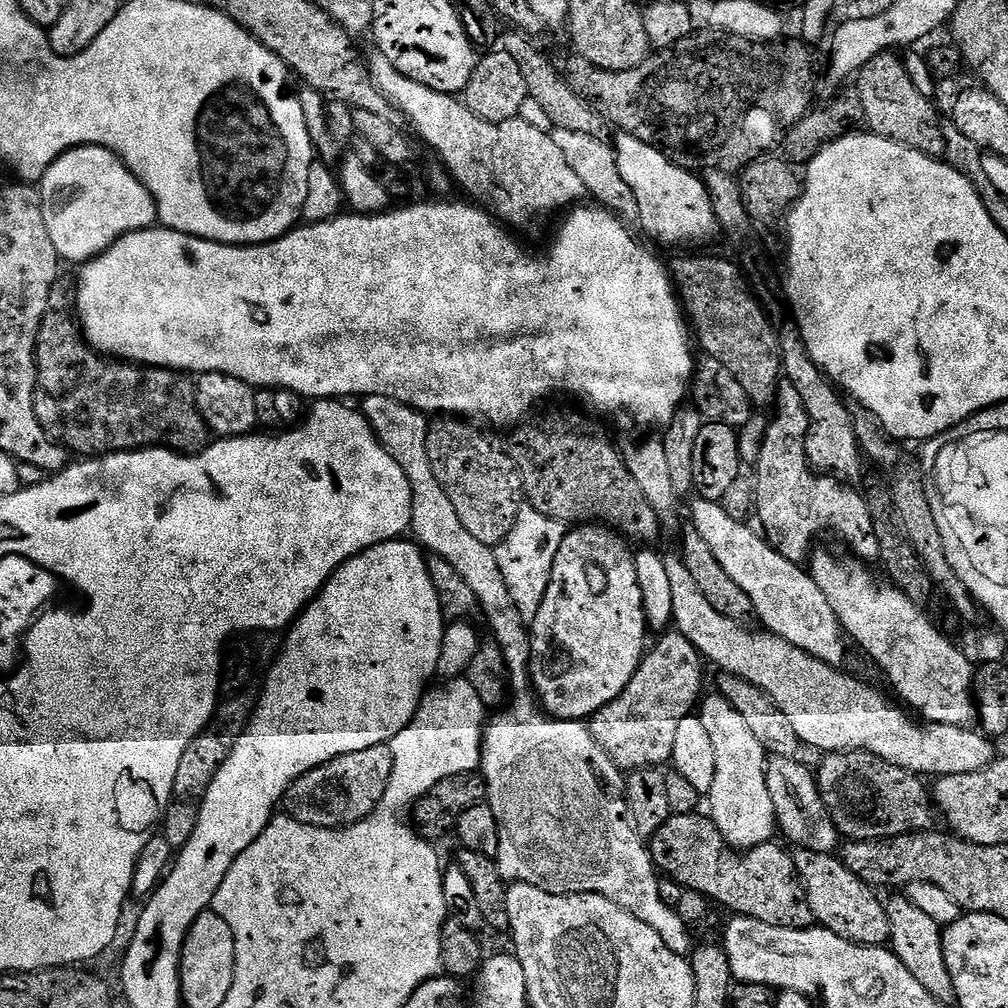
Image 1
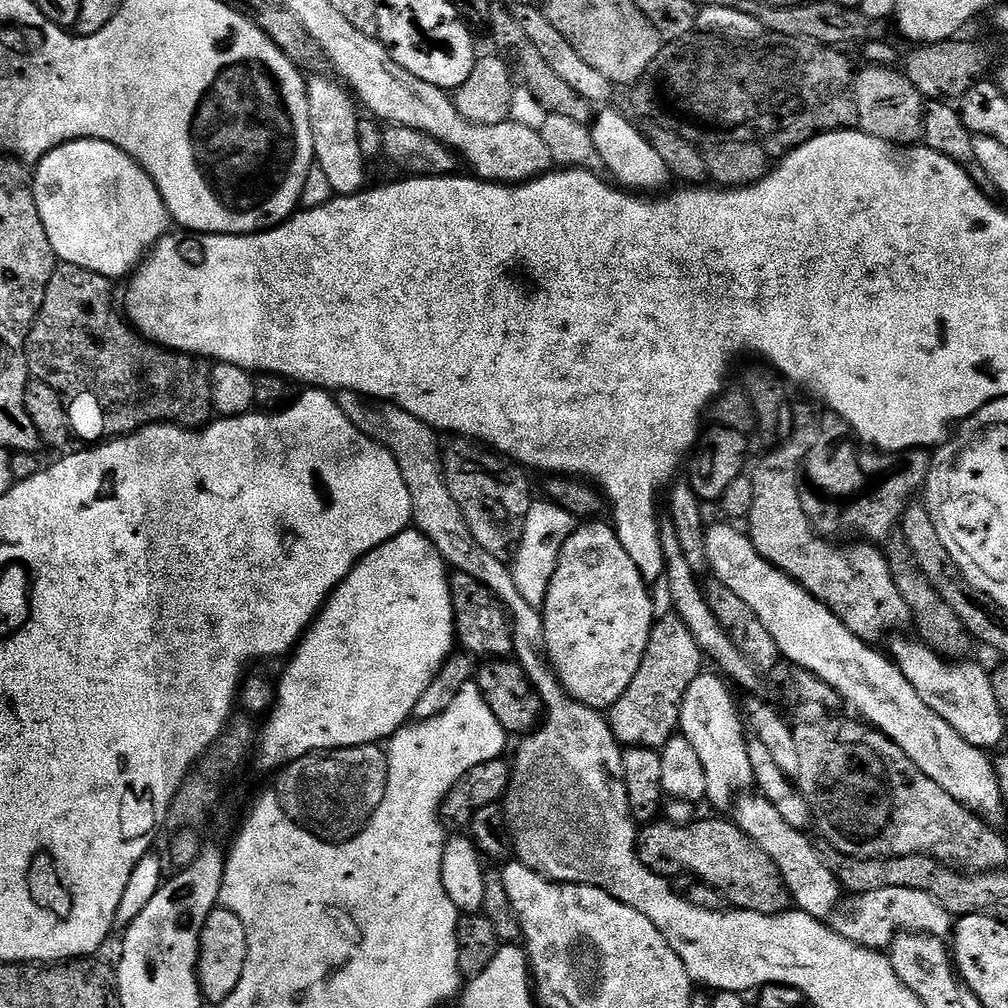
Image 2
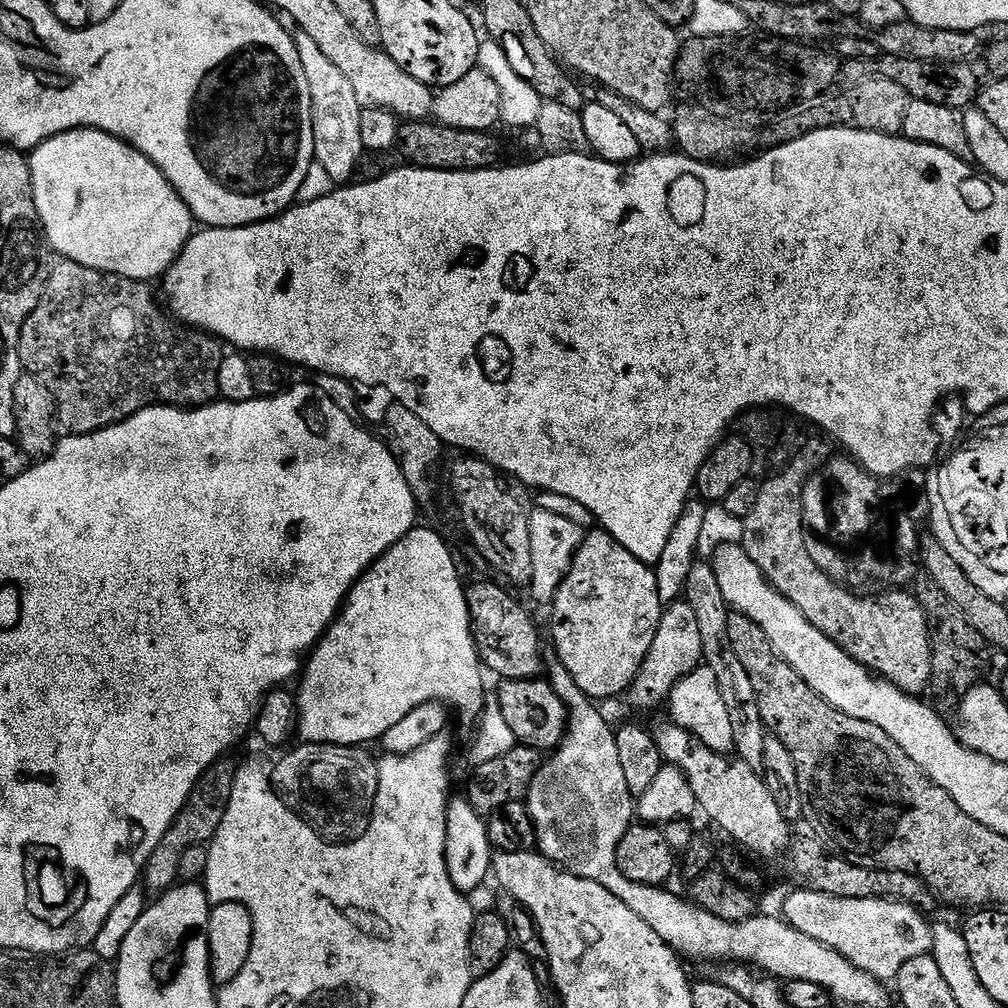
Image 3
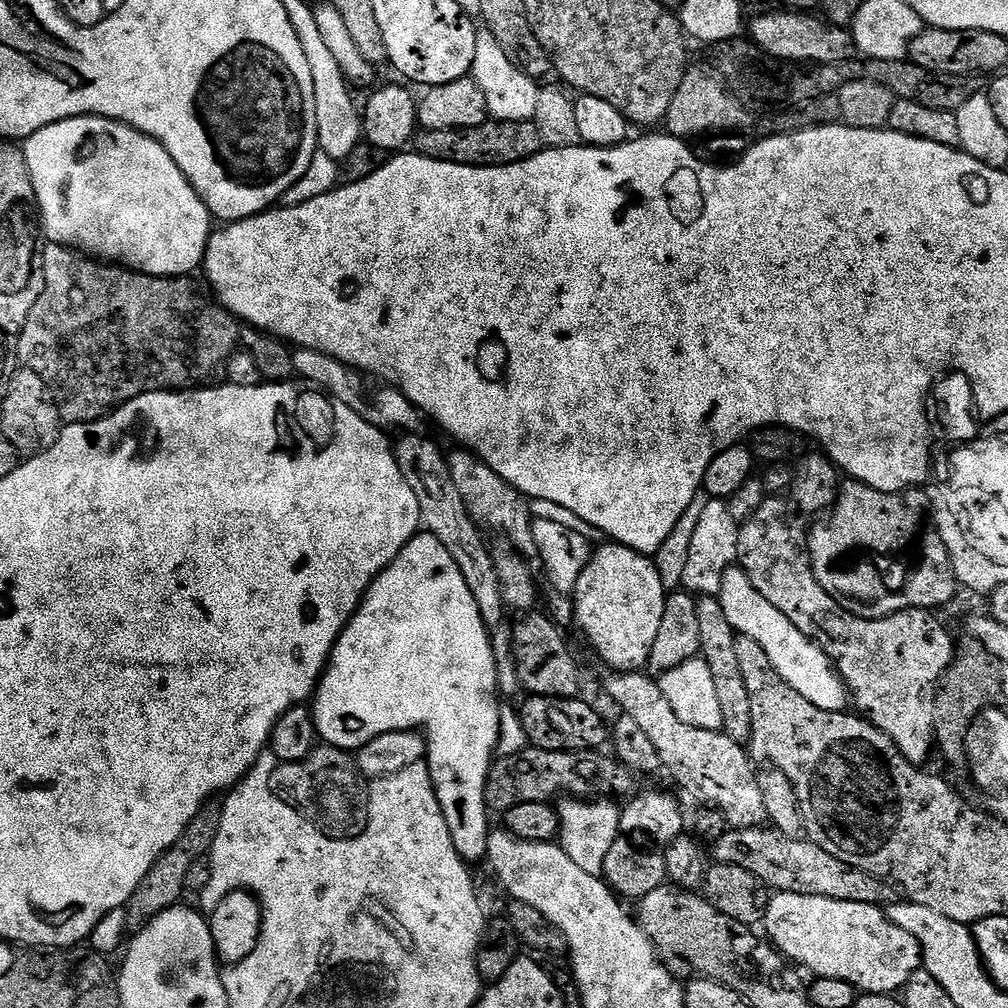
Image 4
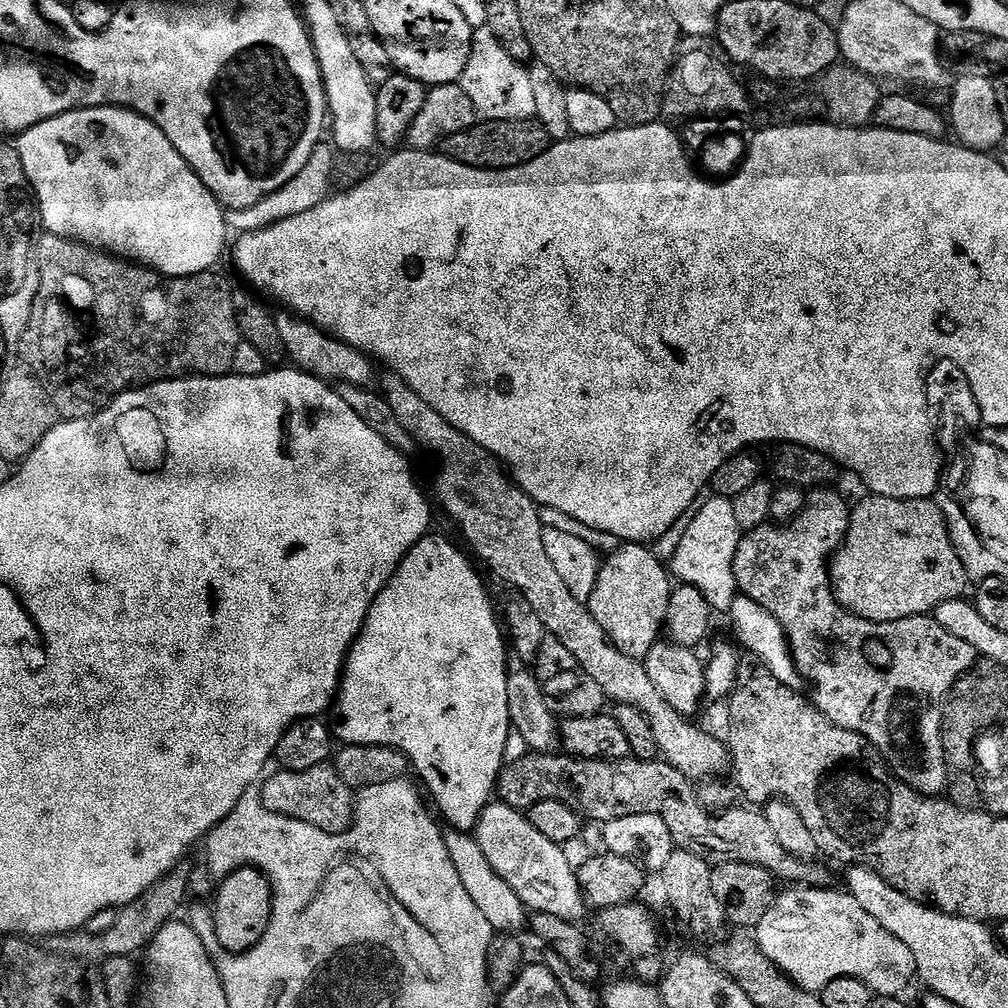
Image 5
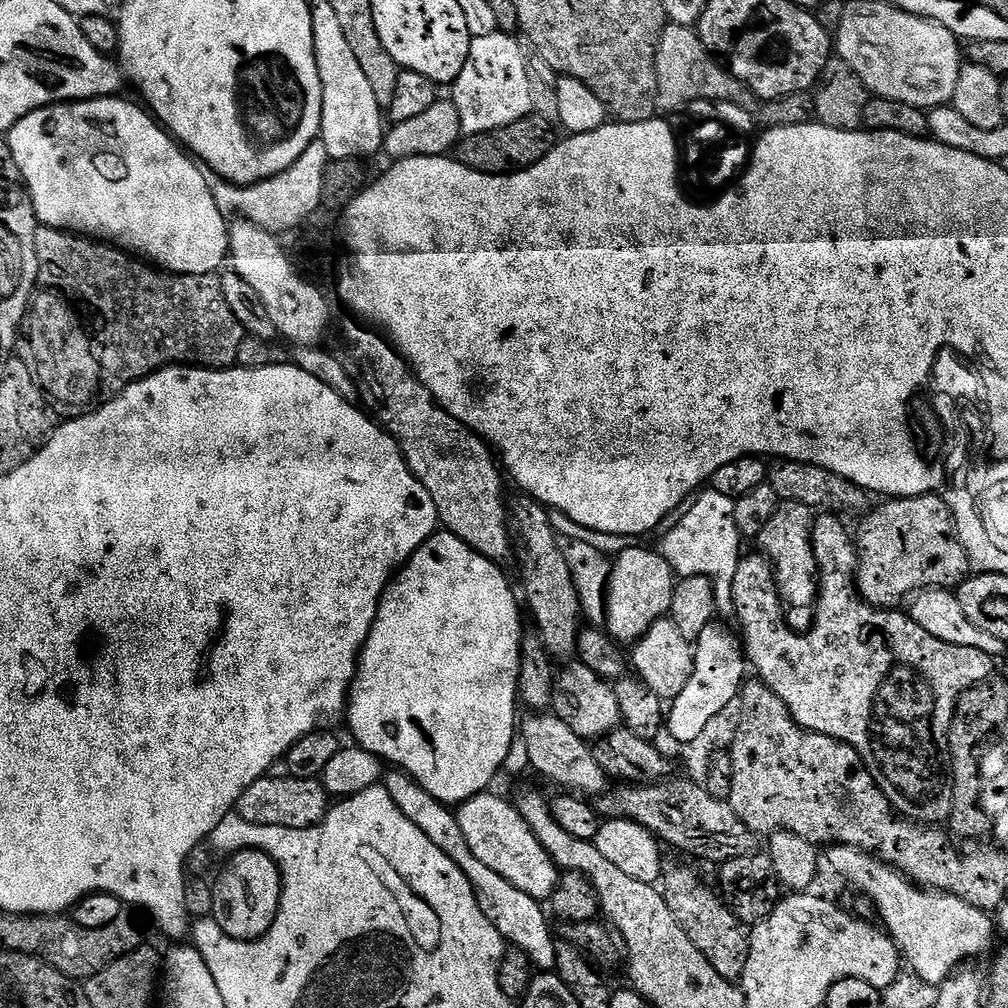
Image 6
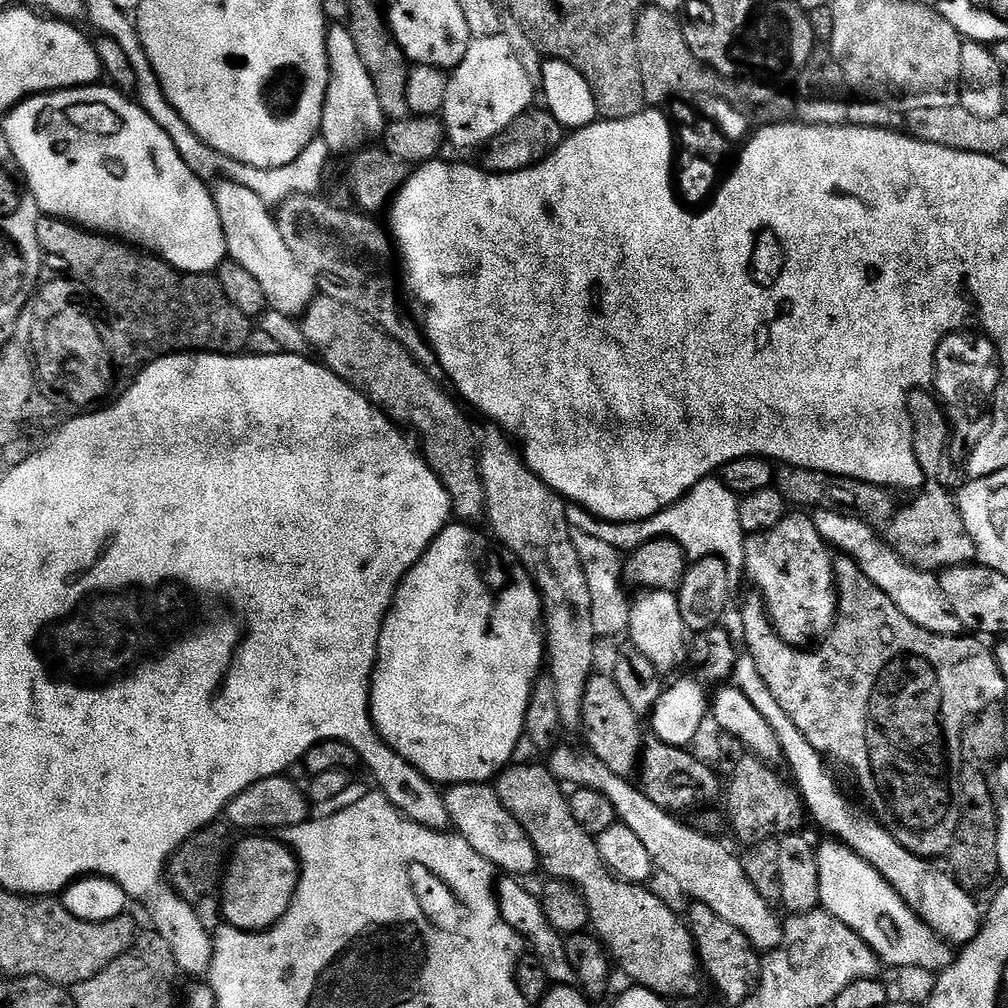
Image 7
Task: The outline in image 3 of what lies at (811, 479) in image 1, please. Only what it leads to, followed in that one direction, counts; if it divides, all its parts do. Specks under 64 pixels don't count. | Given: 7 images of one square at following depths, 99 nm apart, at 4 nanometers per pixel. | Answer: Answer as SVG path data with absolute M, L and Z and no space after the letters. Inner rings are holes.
M797 451L793 455L792 461L784 468L783 472L769 475L760 485L758 503L754 510L750 510L748 516L743 517L744 521L744 543L742 547L746 554L750 554L750 562L762 570L764 577L793 604L802 610L802 614L826 638L830 638L850 658L868 669L869 672L891 682L903 692L909 694L920 694L923 688L927 689L932 682L932 643L928 637L928 623L926 614L922 606L916 600L915 595L904 590L892 590L888 596L880 596L877 600L859 600L855 591L838 585L818 566L814 566L814 558L806 550L804 541L804 511L802 510L802 494L804 493L804 483L815 474L818 467L818 459L812 452Z

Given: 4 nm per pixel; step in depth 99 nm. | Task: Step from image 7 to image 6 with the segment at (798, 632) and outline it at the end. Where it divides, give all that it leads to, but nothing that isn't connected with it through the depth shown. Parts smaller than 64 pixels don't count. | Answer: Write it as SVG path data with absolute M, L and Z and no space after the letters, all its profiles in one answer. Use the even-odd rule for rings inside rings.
M785 500L780 503L778 510L774 510L774 518L766 522L766 530L762 530L758 537L759 551L768 557L776 577L776 591L789 609L811 609L818 595L816 555L812 549L813 523L813 509L807 508L802 502Z

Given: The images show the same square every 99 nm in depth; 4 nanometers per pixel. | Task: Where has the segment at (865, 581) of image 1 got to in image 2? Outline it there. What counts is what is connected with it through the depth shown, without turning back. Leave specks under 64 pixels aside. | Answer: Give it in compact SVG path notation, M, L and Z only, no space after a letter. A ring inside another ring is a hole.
M900 634L893 635L891 659L906 674L906 682L918 690L918 698L941 716L970 746L985 750L999 749L1004 740L1004 720L1006 714L994 698L994 686L990 673L978 662L953 662L940 656L932 648L927 648L923 640L911 638L903 640Z

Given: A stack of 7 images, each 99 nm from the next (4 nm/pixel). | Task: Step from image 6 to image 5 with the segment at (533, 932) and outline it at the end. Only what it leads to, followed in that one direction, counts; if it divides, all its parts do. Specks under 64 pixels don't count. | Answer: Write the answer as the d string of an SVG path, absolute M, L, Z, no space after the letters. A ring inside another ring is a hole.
M448 830L444 832L444 841L450 854L450 862L454 862L454 870L458 870L458 879L462 882L462 887L478 905L478 910L482 910L486 922L490 922L490 926L500 934L523 933L523 928L525 931L530 920L529 909L525 908L518 894L514 894L514 890L510 890L510 886L506 886L502 878L498 878L494 866L486 862L486 854L482 854L482 846L478 846L475 835Z

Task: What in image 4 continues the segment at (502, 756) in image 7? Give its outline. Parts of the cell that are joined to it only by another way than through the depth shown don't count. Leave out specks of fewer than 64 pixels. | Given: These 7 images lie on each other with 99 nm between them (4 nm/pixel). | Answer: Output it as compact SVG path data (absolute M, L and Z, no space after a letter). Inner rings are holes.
M424 530L413 536L410 543L398 554L398 558L394 558L394 562L390 562L390 566L386 570L382 570L382 574L378 574L376 581L368 587L368 593L364 595L360 605L356 607L356 612L342 630L340 637L336 639L336 645L333 646L332 652L328 655L328 666L325 668L323 676L320 677L320 683L316 686L314 699L311 701L310 707L312 709L312 720L316 723L319 739L325 745L334 748L359 750L382 734L419 730L424 741L428 744L426 757L428 773L432 779L438 802L442 806L446 826L450 826L450 838L454 838L454 850L458 850L458 854L466 862L473 862L472 860L483 861L488 855L488 837L490 835L488 819L490 819L490 813L488 803L484 797L484 791L488 785L488 772L492 769L500 742L501 703L502 696L497 691L496 685L495 660L491 650L491 638L488 636L488 630L483 624L482 614L479 613L478 605L473 595L470 594L470 589L466 586L466 581L462 578L462 572L459 570L457 563L450 558L449 551L442 546L441 542L438 542L438 538Z

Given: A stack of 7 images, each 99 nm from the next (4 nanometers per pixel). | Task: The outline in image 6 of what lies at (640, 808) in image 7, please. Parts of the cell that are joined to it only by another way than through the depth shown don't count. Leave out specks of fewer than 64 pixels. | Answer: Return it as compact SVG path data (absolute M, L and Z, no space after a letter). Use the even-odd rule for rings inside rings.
M528 714L521 721L520 735L526 744L526 751L530 754L531 771L561 784L564 787L561 789L571 790L588 798L599 797L605 791L606 777L602 766L598 766L594 758L589 741L574 734L574 730L570 730L570 726L562 722L562 718L554 714Z

